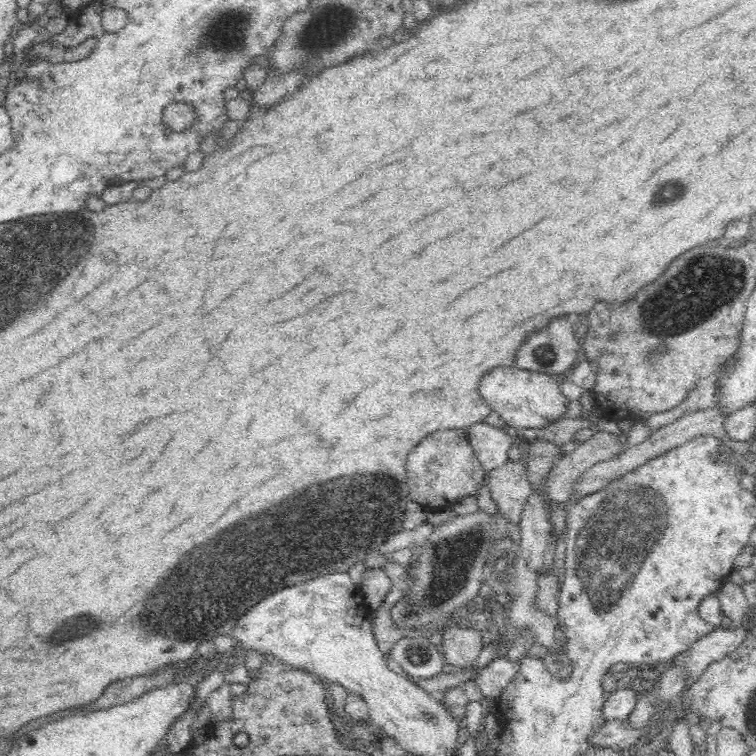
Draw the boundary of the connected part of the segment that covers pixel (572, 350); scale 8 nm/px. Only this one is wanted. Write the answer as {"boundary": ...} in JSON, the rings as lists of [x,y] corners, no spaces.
{"boundary":[[[564,316],[552,320],[542,332],[532,334],[526,342],[532,344],[522,344],[515,365],[558,378],[569,373],[582,350],[575,330],[572,330],[572,322]]]}

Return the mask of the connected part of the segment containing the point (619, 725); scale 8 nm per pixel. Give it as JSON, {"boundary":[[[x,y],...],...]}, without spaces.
{"boundary":[[[611,720],[607,721],[594,736],[590,736],[588,741],[592,743],[592,746],[610,747],[620,751],[638,742],[640,736],[644,736],[644,728],[630,727],[626,720]]]}

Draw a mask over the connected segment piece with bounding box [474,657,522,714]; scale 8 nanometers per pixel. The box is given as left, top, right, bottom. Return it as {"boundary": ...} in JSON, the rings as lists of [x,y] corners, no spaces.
{"boundary":[[[497,657],[486,665],[474,678],[484,695],[485,714],[488,714],[488,701],[499,699],[504,688],[507,687],[521,667],[520,661],[512,661],[506,657]]]}

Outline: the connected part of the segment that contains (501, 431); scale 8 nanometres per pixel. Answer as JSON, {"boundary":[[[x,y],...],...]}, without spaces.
{"boundary":[[[483,421],[465,428],[474,454],[486,472],[500,468],[510,459],[508,452],[517,433],[506,428],[494,427]]]}

